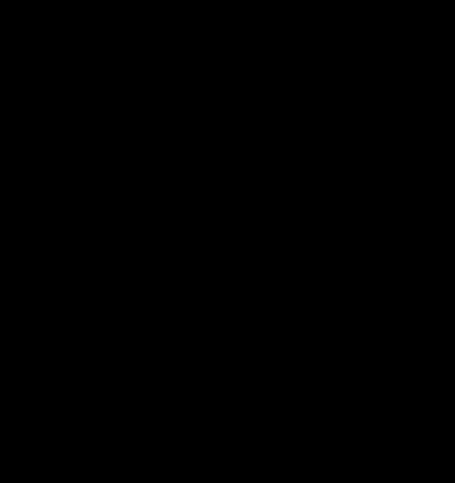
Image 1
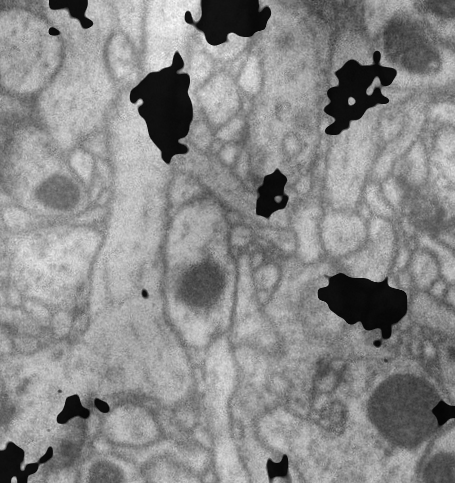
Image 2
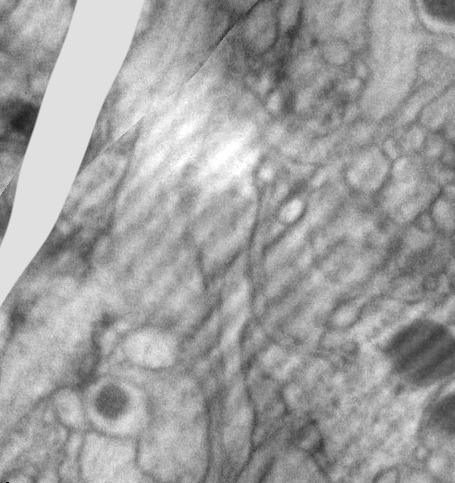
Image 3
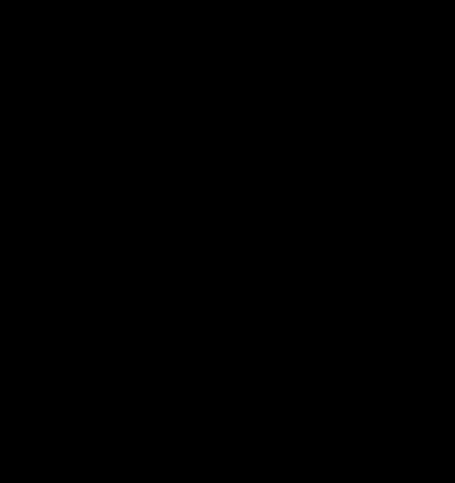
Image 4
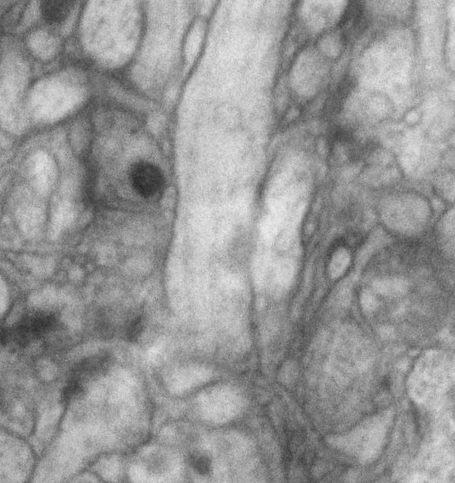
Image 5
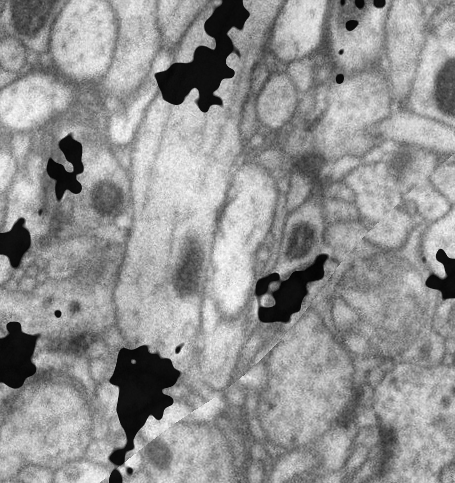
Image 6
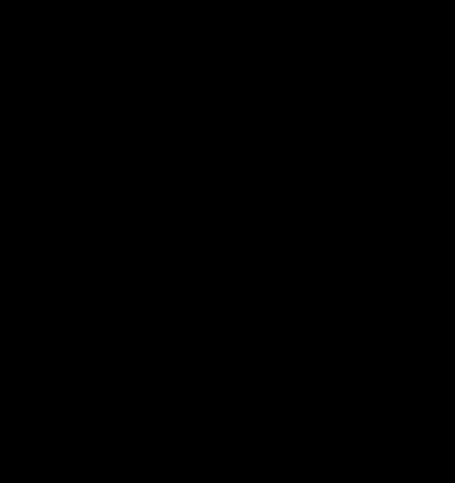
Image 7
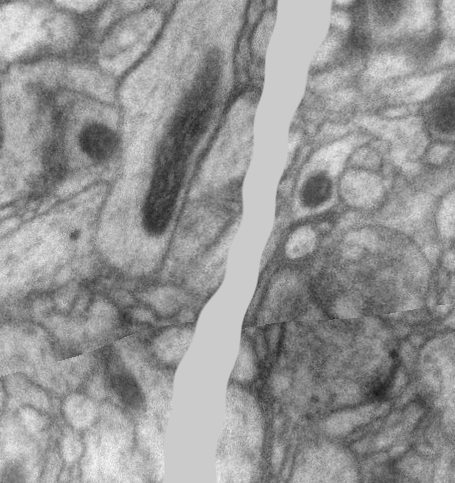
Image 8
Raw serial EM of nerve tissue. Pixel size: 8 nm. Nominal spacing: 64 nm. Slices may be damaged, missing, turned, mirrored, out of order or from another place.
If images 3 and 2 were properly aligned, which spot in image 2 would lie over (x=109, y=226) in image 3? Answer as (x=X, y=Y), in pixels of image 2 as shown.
(x=88, y=305)

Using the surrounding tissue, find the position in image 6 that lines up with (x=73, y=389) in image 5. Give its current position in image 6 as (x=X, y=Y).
(x=14, y=399)

